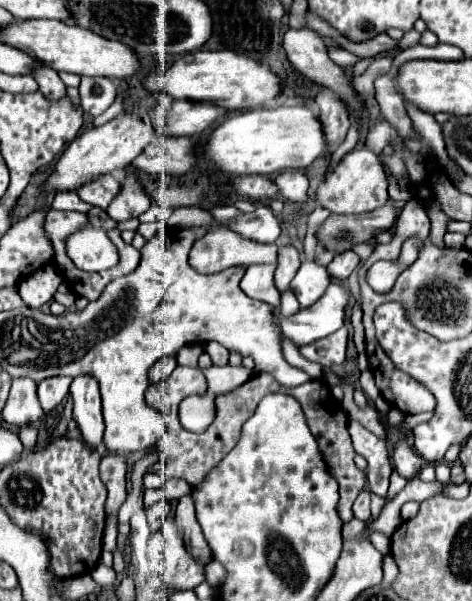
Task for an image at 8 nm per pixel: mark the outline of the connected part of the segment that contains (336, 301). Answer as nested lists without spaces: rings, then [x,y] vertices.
[[[330,284],[324,298],[316,304],[302,308],[298,314],[280,318],[282,334],[294,344],[304,346],[316,342],[344,326],[346,306],[350,304],[350,290],[340,284]]]

